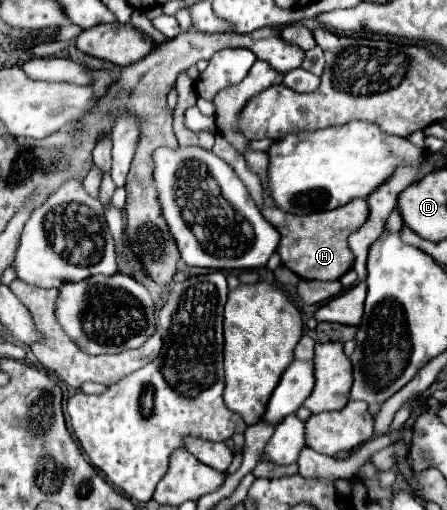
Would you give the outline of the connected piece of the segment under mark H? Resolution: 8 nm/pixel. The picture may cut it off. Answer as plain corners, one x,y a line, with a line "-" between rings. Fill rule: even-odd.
265,192
265,206
263,216
267,222
275,222
273,226
281,234
277,254
281,256
283,266
287,266
293,274
305,280
337,280
353,266
353,252
347,246
347,238
353,230
357,230
367,220
369,208
363,198
351,200
349,204
329,210
329,212
317,212
317,214
305,214
295,216
279,210
269,194

